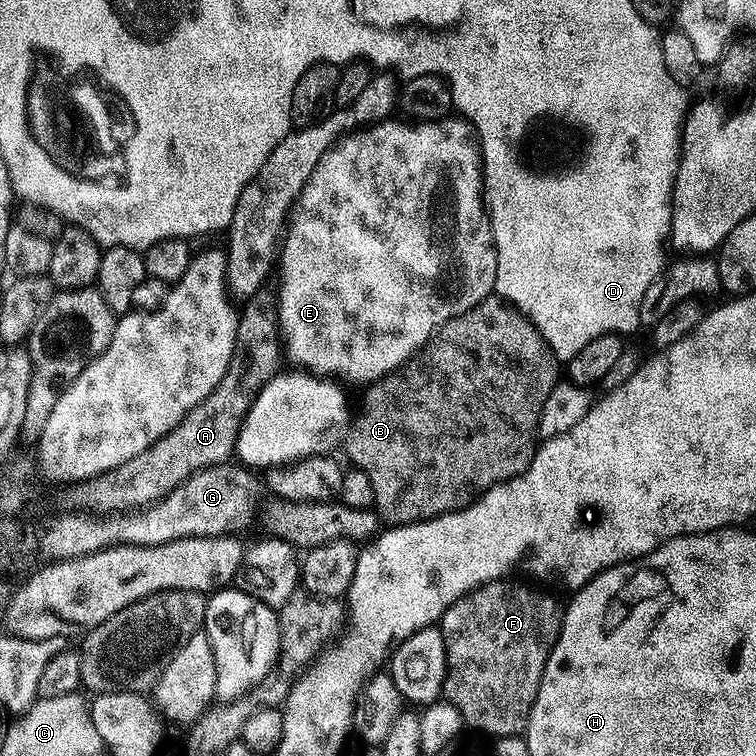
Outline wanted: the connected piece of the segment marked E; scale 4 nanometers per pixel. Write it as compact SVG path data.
M389 118L381 120L379 124L373 124L365 127L363 130L353 130L340 137L331 148L328 148L322 154L322 158L318 162L318 166L314 166L314 170L310 174L310 178L304 184L304 188L300 191L300 197L292 206L290 219L286 224L286 231L282 236L282 247L278 252L278 276L280 272L280 300L278 299L278 323L280 326L280 334L282 337L282 352L285 357L288 356L293 360L295 367L300 370L307 370L321 378L331 378L337 382L345 382L349 380L352 384L360 384L359 386L367 386L373 380L380 380L386 374L390 374L395 368L401 368L405 362L415 356L429 340L435 337L438 329L445 324L450 318L454 318L458 314L466 314L466 310L470 310L474 306L478 306L478 302L482 302L487 296L493 295L496 286L496 271L498 270L498 258L496 257L496 247L494 246L494 234L492 233L492 218L488 215L486 207L486 181L484 179L484 169L482 167L481 144L473 125L464 118L445 118L443 120L429 120L427 122L412 122L416 124L407 124L404 120L396 120L397 118Z

